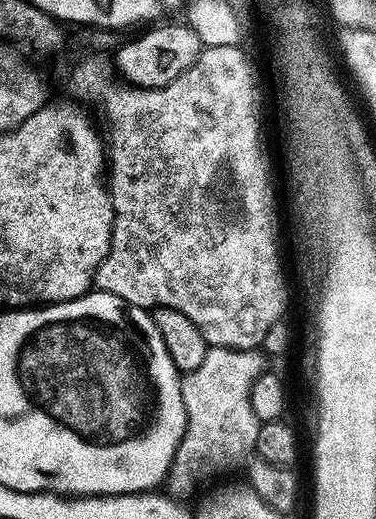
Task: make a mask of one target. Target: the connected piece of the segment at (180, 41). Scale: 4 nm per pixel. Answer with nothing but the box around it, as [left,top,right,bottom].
[115,22,203,88]

